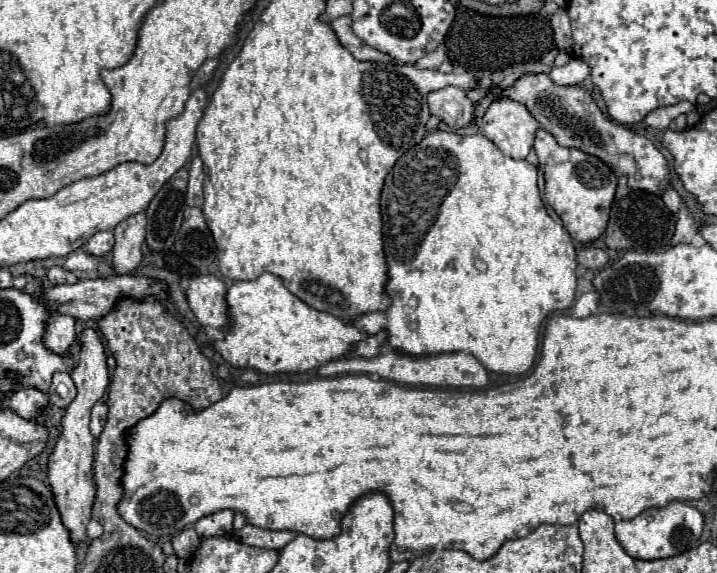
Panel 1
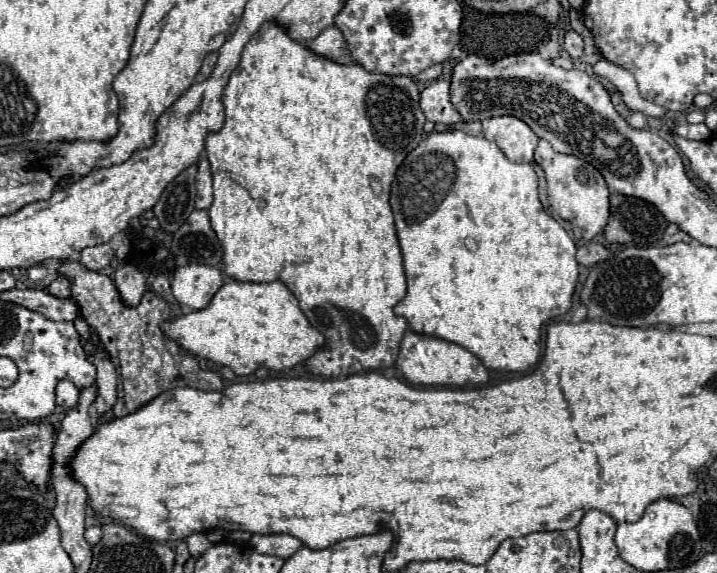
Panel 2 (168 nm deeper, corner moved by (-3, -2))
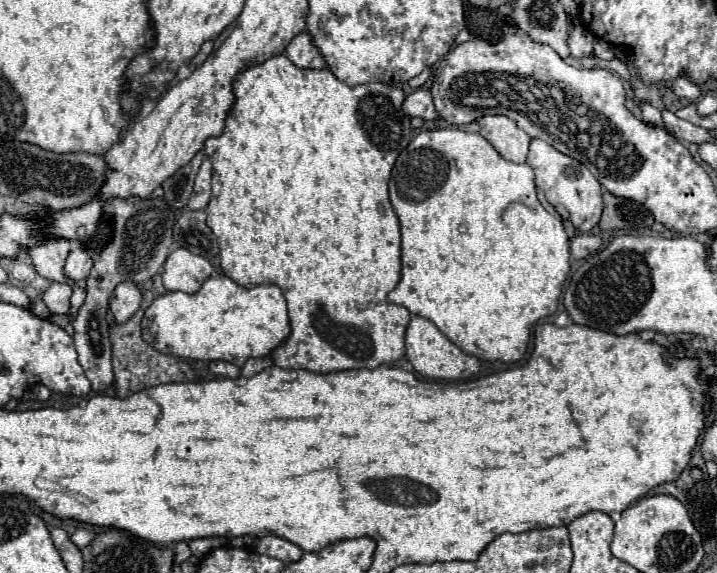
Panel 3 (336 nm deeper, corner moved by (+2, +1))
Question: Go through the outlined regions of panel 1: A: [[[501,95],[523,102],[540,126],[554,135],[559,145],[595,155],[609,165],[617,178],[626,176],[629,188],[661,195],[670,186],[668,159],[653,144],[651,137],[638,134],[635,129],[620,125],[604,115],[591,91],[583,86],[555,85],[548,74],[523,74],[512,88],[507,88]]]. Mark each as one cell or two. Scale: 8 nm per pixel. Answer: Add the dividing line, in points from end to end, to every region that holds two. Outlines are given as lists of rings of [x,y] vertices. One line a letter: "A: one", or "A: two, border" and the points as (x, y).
A: one

